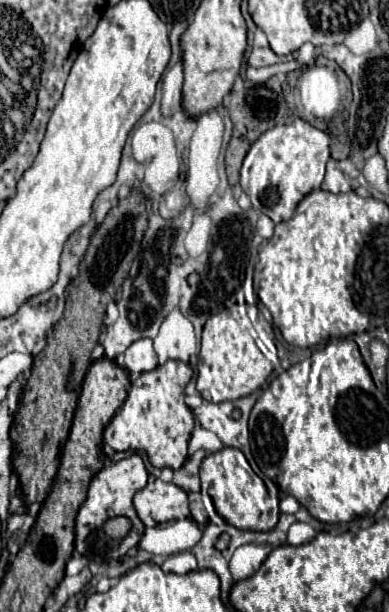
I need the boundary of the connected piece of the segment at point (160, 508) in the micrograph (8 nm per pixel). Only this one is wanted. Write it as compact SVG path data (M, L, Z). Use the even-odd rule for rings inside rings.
M155 480L135 494L135 510L145 526L189 518L187 492L175 484Z

